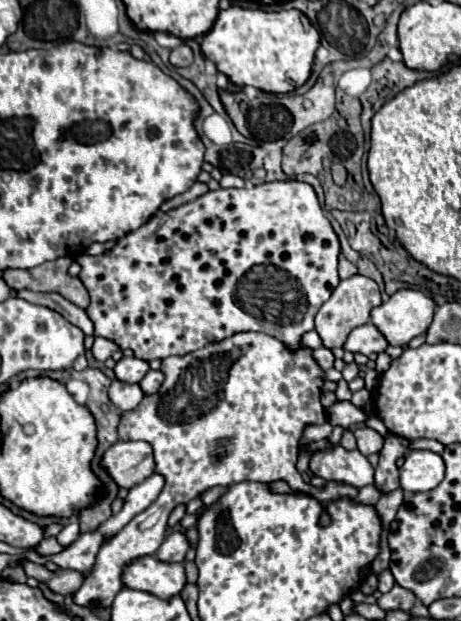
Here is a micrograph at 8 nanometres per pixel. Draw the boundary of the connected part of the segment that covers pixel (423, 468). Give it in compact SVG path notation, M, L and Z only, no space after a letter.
M410 451L400 467L400 487L408 493L434 489L444 479L444 461L432 451Z

